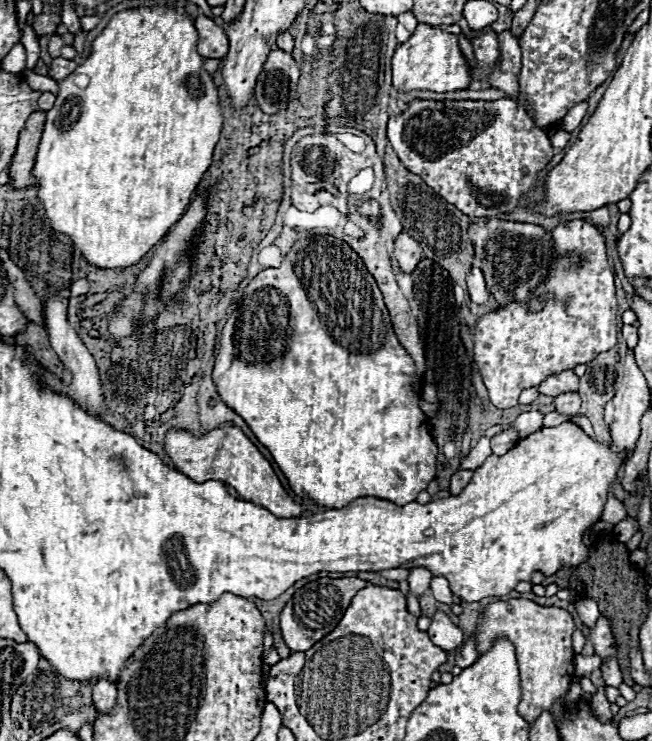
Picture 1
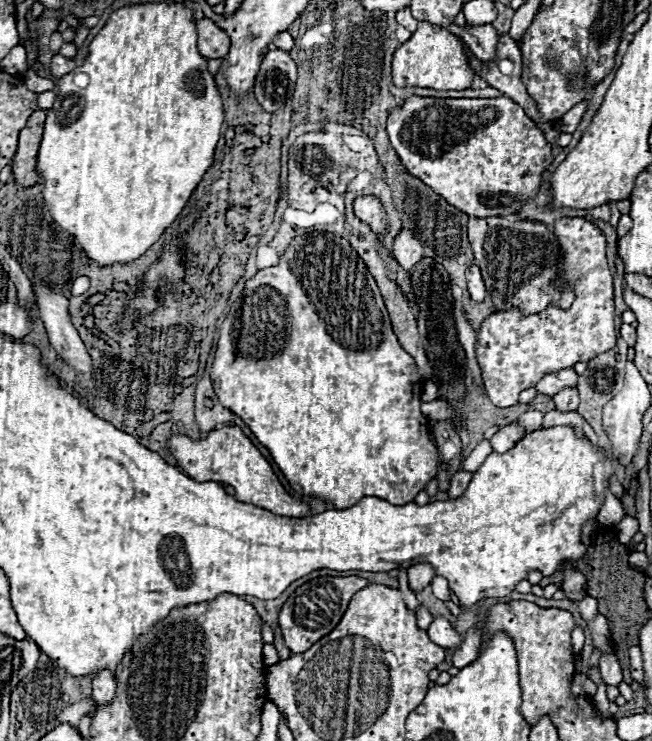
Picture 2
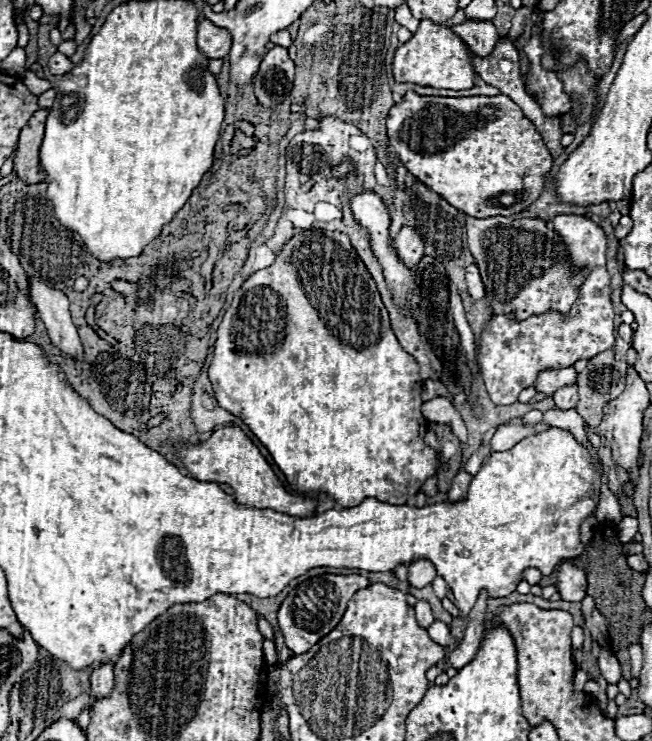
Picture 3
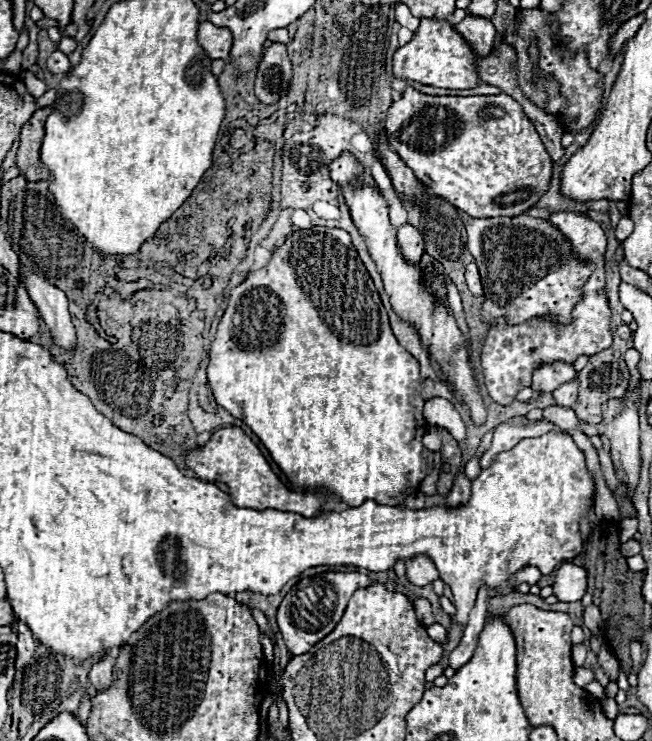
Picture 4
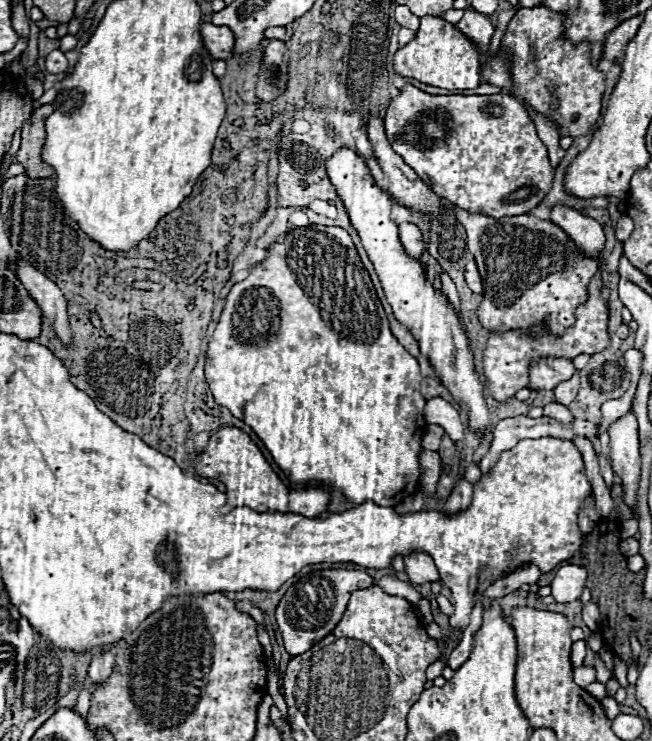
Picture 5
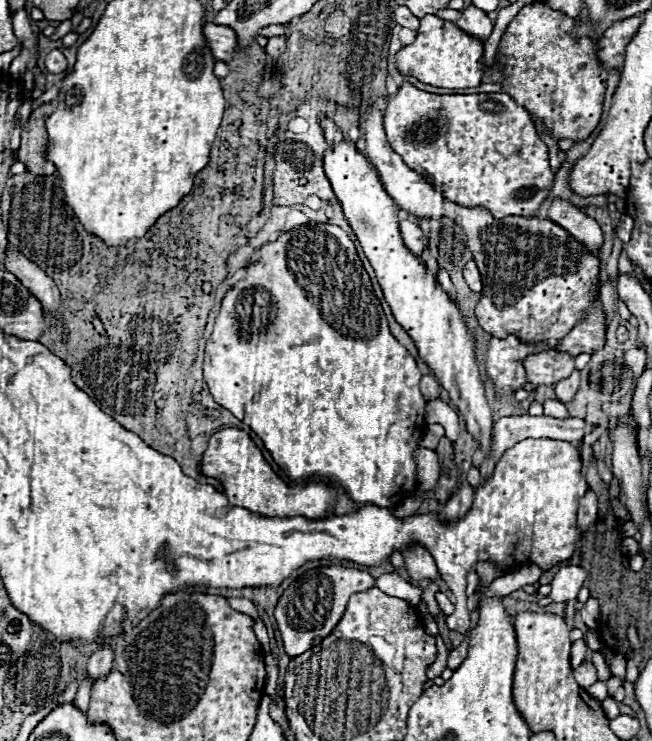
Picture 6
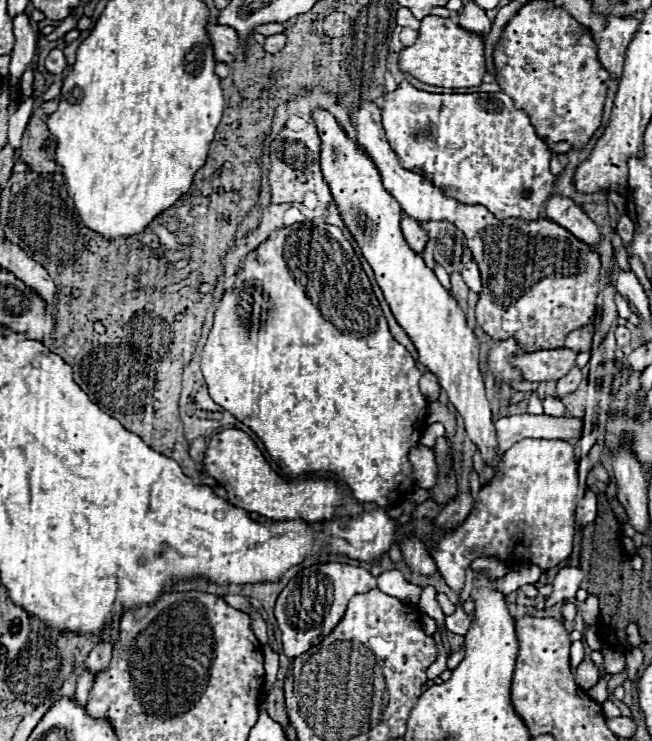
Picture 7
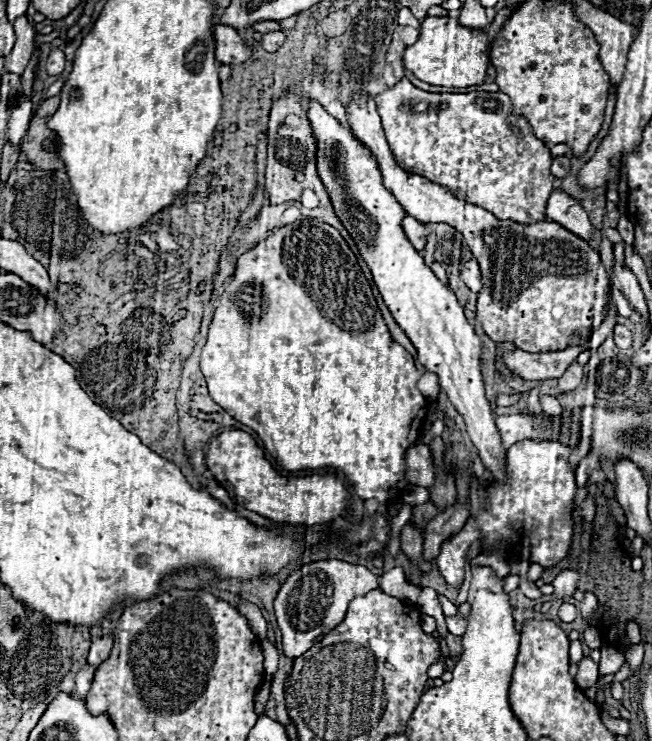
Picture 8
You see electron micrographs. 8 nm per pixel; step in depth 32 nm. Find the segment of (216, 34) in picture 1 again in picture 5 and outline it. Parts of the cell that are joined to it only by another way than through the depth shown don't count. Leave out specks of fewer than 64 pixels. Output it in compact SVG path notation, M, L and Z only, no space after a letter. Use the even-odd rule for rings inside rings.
M204 22L200 26L200 38L204 48L210 52L214 60L230 60L234 48L234 34L226 26L214 26Z

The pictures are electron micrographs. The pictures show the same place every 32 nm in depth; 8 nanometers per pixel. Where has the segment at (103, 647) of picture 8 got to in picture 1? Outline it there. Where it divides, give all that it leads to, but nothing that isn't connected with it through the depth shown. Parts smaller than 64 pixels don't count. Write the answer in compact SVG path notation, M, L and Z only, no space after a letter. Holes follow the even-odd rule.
M100 680L92 688L92 700L98 714L110 714L116 706L116 686L108 680Z

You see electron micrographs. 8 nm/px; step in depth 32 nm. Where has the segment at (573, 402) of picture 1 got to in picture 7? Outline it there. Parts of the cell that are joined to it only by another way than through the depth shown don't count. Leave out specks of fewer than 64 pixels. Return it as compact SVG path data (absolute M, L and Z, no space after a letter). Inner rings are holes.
M572 368L562 380L558 380L558 386L556 386L556 392L558 392L558 398L566 398L570 396L572 392L576 392L578 384L580 384L580 368Z

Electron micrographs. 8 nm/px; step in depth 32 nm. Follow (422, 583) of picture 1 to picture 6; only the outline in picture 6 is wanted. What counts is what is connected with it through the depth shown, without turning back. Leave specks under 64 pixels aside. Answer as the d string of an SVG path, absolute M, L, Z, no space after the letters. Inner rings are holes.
M420 546L408 548L404 552L404 564L406 564L406 570L408 570L410 578L416 580L416 582L420 582L420 580L436 580L438 578L434 558L430 556L430 552L426 552Z

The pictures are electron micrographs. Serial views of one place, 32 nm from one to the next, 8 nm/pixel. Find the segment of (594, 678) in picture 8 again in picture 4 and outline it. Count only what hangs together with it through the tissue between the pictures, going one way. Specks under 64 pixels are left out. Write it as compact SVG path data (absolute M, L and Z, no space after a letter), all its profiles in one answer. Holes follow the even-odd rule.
M576 668L576 674L574 674L574 682L578 688L584 688L588 682L594 680L594 672L592 670L586 670L586 668Z

